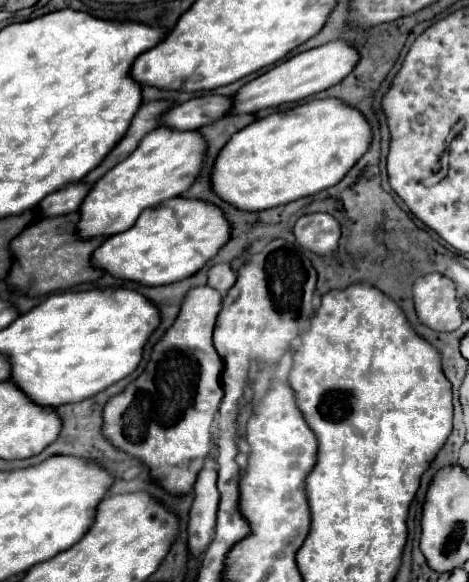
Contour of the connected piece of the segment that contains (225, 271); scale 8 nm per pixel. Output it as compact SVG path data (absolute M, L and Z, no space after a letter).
M216 264L208 272L208 286L218 290L222 296L228 294L228 288L232 288L234 282L236 282L236 274L230 268L230 264Z

